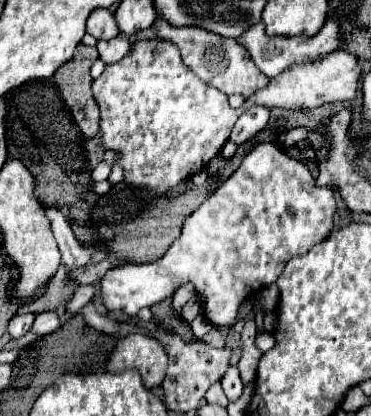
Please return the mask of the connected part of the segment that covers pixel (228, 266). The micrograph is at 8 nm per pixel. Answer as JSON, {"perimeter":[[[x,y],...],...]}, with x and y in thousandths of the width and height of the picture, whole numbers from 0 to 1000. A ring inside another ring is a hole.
{"perimeter":[[[695,346],[658,380],[647,404],[609,438],[598,438],[593,452],[555,486],[544,486],[523,514],[501,524],[485,572],[453,596],[437,620],[399,635],[334,635],[296,644],[275,663],[264,678],[275,731],[291,745],[340,745],[340,755],[367,760],[377,740],[410,736],[464,712],[474,692],[518,673],[528,683],[534,712],[544,712],[550,726],[550,764],[571,784],[625,788],[636,779],[642,736],[658,716],[744,678],[782,620],[825,611],[841,591],[863,587],[889,563],[900,510],[900,462],[889,452],[852,447],[846,423],[814,389],[776,380],[744,346]]]}

